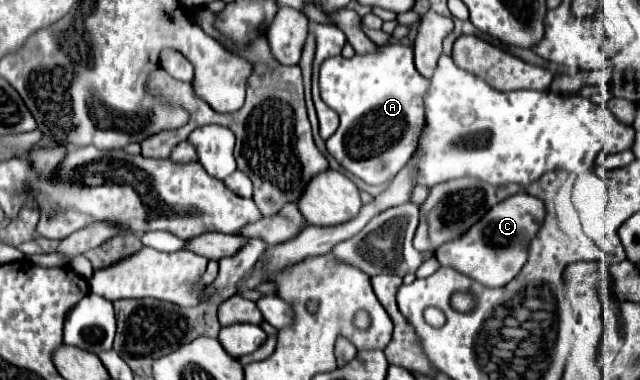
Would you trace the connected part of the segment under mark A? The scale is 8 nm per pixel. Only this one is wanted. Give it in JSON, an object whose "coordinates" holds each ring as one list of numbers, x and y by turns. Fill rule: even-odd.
{"coordinates":[[382,45,376,55,326,59,320,67,320,95,340,115,338,131,326,141,328,153,364,183,388,183,416,151,428,87,430,81,418,75,412,47,406,45]]}

